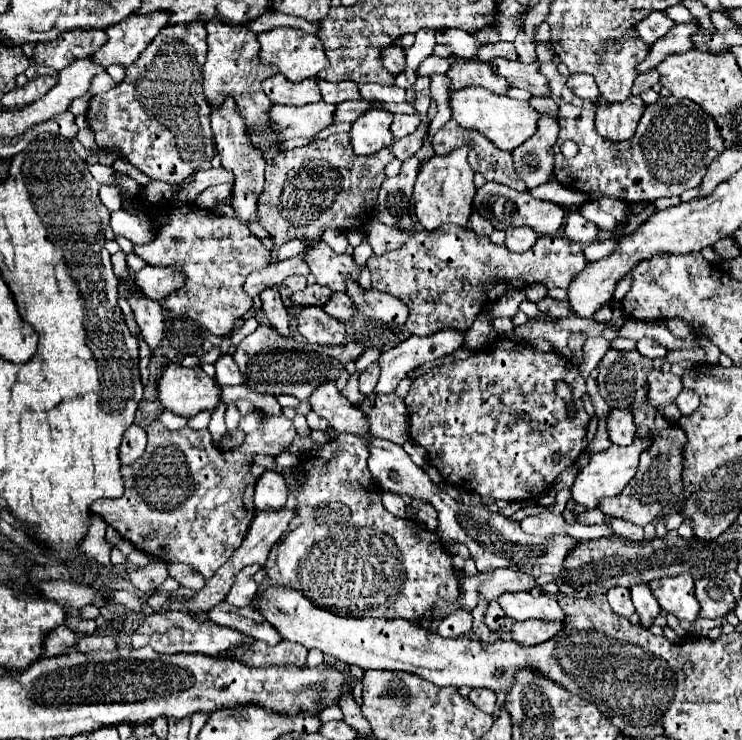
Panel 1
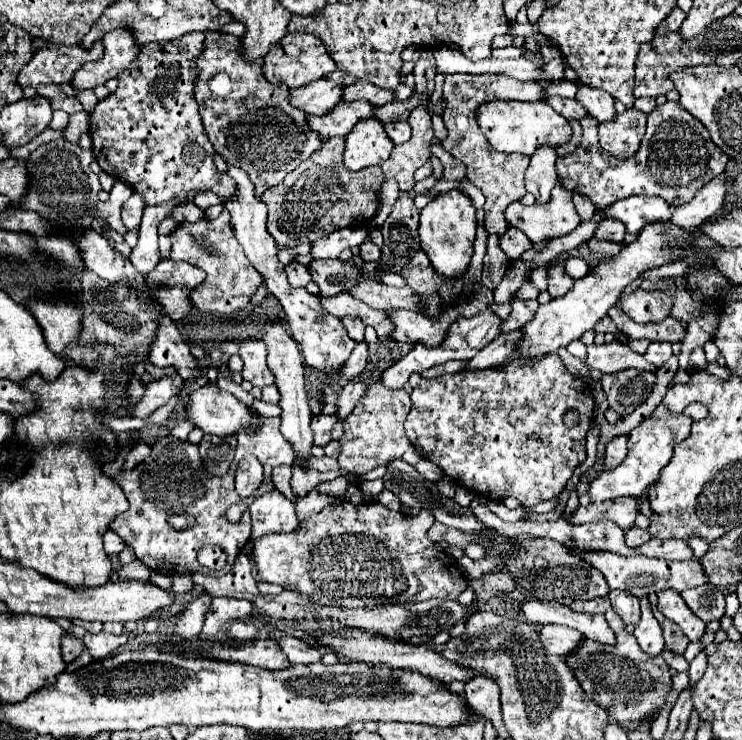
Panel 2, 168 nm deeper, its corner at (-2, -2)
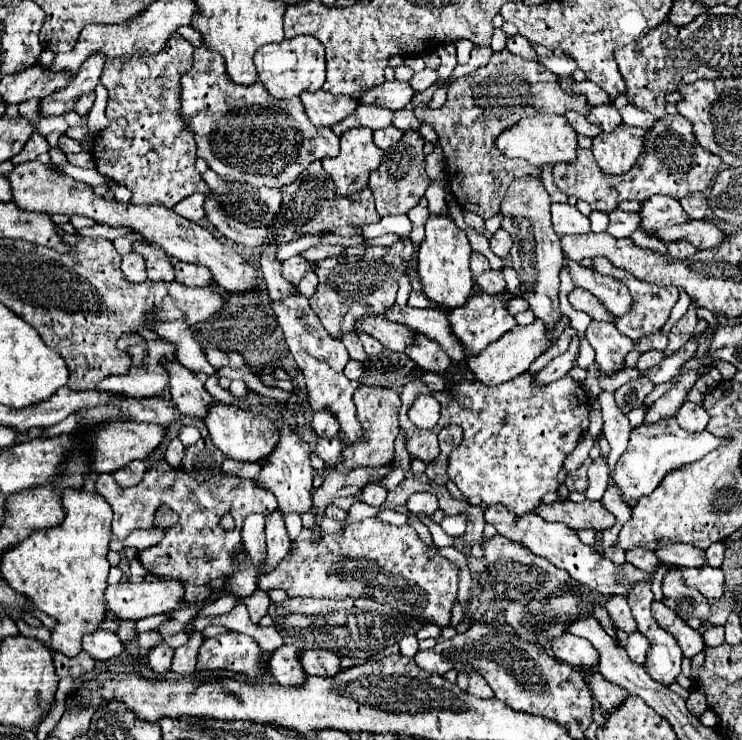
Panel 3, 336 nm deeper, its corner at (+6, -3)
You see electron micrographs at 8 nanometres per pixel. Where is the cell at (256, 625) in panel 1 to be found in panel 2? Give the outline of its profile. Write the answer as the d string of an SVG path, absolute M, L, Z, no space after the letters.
M274 628L268 630L270 636L274 636L278 640L278 644L282 644L282 650L286 652L290 664L312 664L312 662L322 662L322 652L318 650L318 646L286 636L284 632L278 632Z

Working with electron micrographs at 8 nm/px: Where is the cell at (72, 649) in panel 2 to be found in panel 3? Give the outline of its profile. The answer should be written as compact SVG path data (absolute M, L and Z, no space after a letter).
M84 651L78 653L78 657L66 657L64 653L54 653L54 665L56 665L56 673L60 677L72 675L78 679L94 667L94 659Z

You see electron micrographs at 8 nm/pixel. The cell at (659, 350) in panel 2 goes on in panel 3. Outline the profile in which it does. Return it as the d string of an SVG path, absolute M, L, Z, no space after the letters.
M652 349L652 351L648 351L648 353L642 353L640 355L640 359L638 359L638 371L642 369L642 373L644 371L648 371L650 367L654 367L654 365L658 365L660 361L662 361L662 357L664 357L664 353L662 351L656 351L656 349Z

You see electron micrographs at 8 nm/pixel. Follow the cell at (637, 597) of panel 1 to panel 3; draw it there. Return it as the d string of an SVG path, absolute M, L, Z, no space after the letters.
M638 631L630 633L628 643L626 643L626 651L634 663L642 665L646 661L646 649L650 649L650 641L646 641L646 637L642 637L642 633L638 633Z

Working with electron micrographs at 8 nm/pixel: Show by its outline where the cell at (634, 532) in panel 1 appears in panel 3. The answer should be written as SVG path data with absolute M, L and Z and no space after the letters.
M630 549L630 551L626 551L626 561L630 561L634 567L638 567L642 571L648 571L648 573L652 573L656 565L660 565L660 561L648 549Z

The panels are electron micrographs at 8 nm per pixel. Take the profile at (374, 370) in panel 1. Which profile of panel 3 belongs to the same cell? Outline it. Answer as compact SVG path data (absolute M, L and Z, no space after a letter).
M320 409L312 417L312 429L318 437L336 437L338 421L334 421L334 413L330 413L330 409Z

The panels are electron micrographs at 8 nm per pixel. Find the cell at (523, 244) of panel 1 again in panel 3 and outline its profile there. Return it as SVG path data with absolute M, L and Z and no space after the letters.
M498 229L492 237L490 237L490 249L494 251L494 255L506 259L510 255L510 249L512 249L512 237L504 231L504 229Z

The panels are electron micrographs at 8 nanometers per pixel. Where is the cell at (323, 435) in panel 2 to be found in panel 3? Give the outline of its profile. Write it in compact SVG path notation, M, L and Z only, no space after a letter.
M318 437L314 443L314 451L324 459L326 465L336 465L340 461L342 443L336 437Z

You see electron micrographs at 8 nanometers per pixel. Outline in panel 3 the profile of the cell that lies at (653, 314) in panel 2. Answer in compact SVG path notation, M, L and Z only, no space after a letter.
M570 261L568 267L570 267L570 275L574 279L574 285L594 293L606 305L606 309L610 313L614 313L616 317L630 313L632 297L624 283L614 277L600 275L592 267L584 267L574 261Z

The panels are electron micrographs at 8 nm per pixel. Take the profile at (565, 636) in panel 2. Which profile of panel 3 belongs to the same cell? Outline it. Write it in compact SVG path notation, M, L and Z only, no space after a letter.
M572 633L558 635L556 641L552 641L552 653L556 655L556 659L580 669L590 669L598 665L598 651L592 647L592 643Z

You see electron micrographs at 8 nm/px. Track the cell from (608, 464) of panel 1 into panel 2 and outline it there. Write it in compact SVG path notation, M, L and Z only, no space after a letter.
M664 404L656 406L652 416L644 418L640 422L640 426L634 428L634 440L628 440L628 456L624 458L624 462L610 472L602 472L590 484L590 500L602 502L602 500L614 500L614 498L630 496L630 498L638 498L640 506L644 506L648 502L648 500L644 500L644 496L646 496L644 490L658 480L660 470L672 458L674 446L678 442L682 442L686 436L690 436L690 426L692 426L692 420L688 416L674 414Z

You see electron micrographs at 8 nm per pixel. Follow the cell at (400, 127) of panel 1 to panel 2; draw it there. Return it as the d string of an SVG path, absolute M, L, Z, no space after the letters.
M394 122L394 124L384 124L384 130L388 134L388 138L394 144L402 144L410 138L410 126L408 122Z

